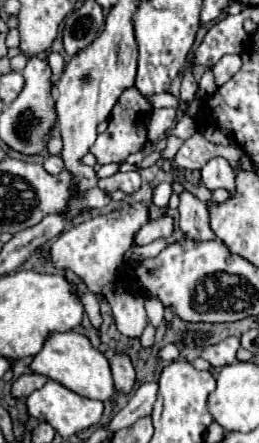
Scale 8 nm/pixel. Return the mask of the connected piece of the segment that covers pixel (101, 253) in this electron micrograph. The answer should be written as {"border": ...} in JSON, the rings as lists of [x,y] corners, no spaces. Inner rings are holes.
{"border":[[[133,203],[129,207],[111,211],[107,215],[97,215],[87,221],[73,225],[71,229],[63,231],[59,239],[49,249],[49,263],[55,269],[69,269],[73,271],[89,291],[95,295],[105,295],[117,281],[117,271],[123,259],[123,251],[133,245],[133,233],[141,229],[149,221],[149,209],[143,203]]]}

